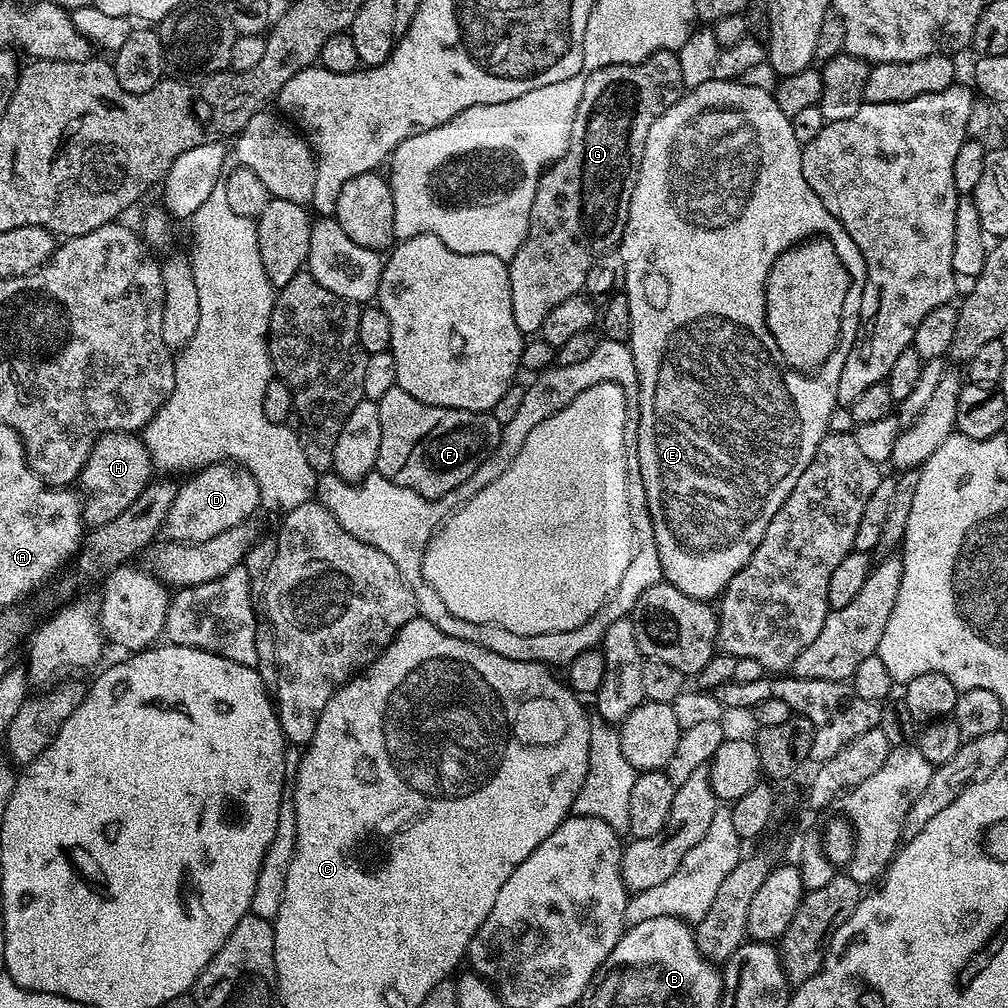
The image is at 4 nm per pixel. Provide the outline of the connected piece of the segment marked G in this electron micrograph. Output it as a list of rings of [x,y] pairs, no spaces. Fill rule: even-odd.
[[[672,50],[655,52],[637,64],[611,64],[599,68],[587,73],[584,81],[586,90],[582,90],[582,102],[578,102],[576,107],[566,154],[542,174],[534,194],[534,206],[530,206],[526,238],[518,254],[507,261],[514,322],[525,334],[539,333],[542,322],[546,322],[546,314],[550,314],[558,302],[581,295],[590,266],[594,266],[599,256],[615,249],[623,241],[630,198],[634,194],[642,150],[646,146],[646,134],[650,134],[650,126],[654,126],[656,119],[680,101],[686,91],[682,66],[677,53]]]

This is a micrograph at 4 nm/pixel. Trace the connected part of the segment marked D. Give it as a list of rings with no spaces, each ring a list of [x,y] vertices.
[[[231,462],[211,464],[189,475],[184,485],[175,489],[176,497],[164,519],[163,531],[167,539],[177,540],[179,544],[201,544],[218,538],[222,530],[251,521],[256,508],[261,507],[258,482],[241,468]]]

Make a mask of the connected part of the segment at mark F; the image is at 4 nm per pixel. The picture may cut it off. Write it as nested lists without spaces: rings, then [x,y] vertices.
[[[397,387],[386,390],[378,401],[378,422],[382,422],[382,446],[378,446],[375,471],[432,500],[462,486],[494,454],[502,427],[491,412],[430,406]]]

